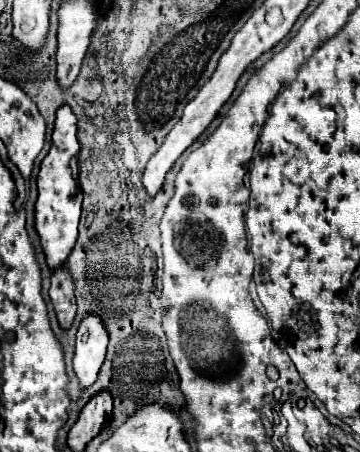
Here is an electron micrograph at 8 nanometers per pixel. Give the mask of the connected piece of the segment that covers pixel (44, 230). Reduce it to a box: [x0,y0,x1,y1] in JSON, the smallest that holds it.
[36,104,82,270]

